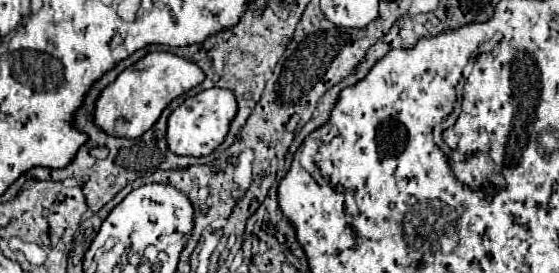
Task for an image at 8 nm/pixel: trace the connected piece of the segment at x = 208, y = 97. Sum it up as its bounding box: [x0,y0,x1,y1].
[166,88,238,156]

